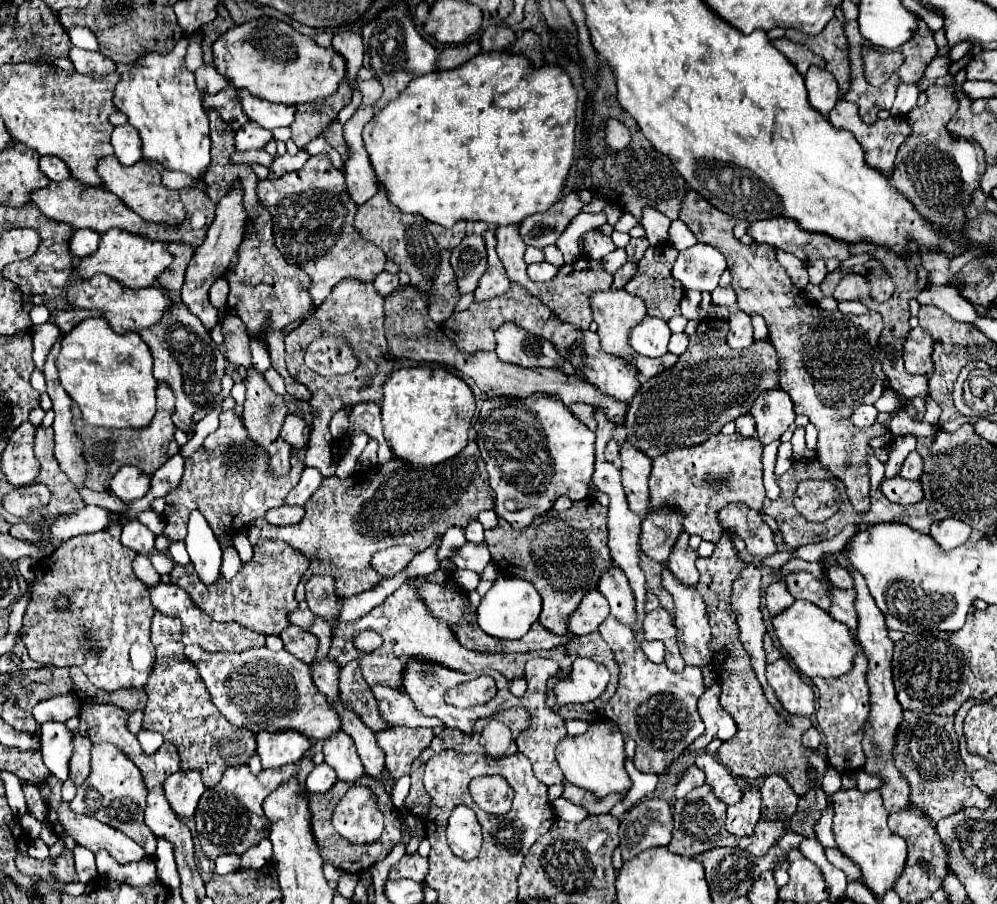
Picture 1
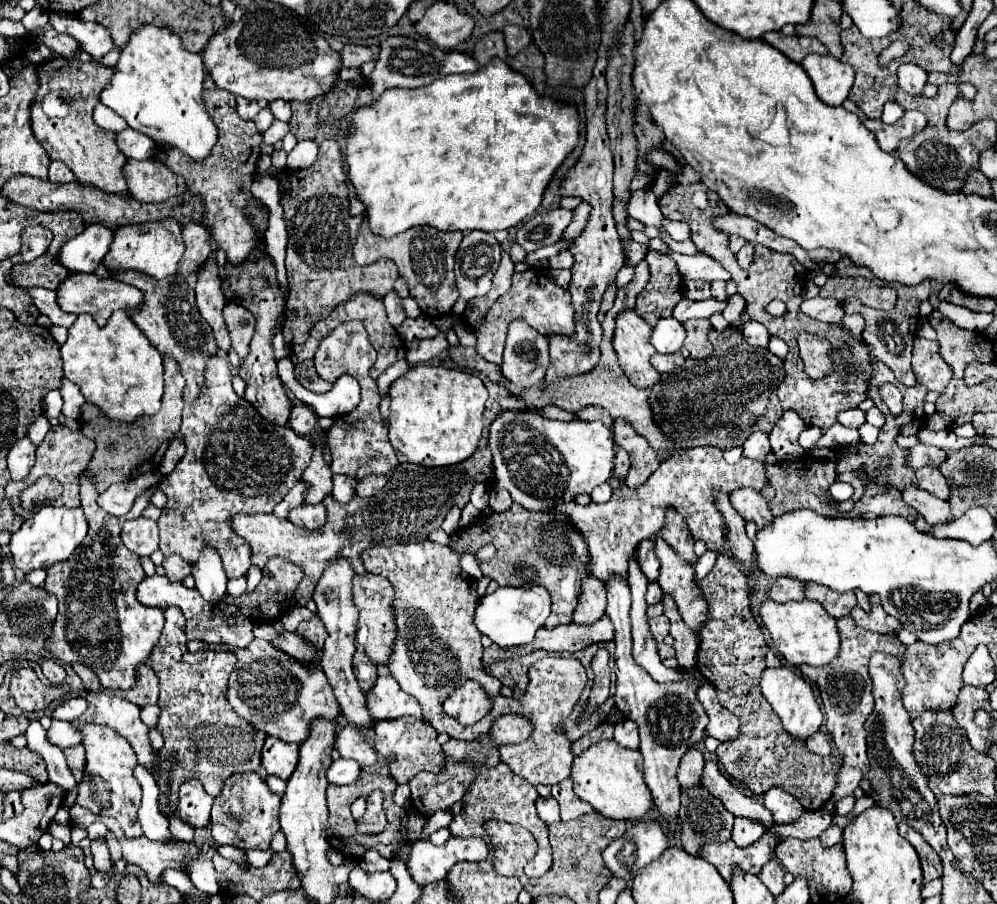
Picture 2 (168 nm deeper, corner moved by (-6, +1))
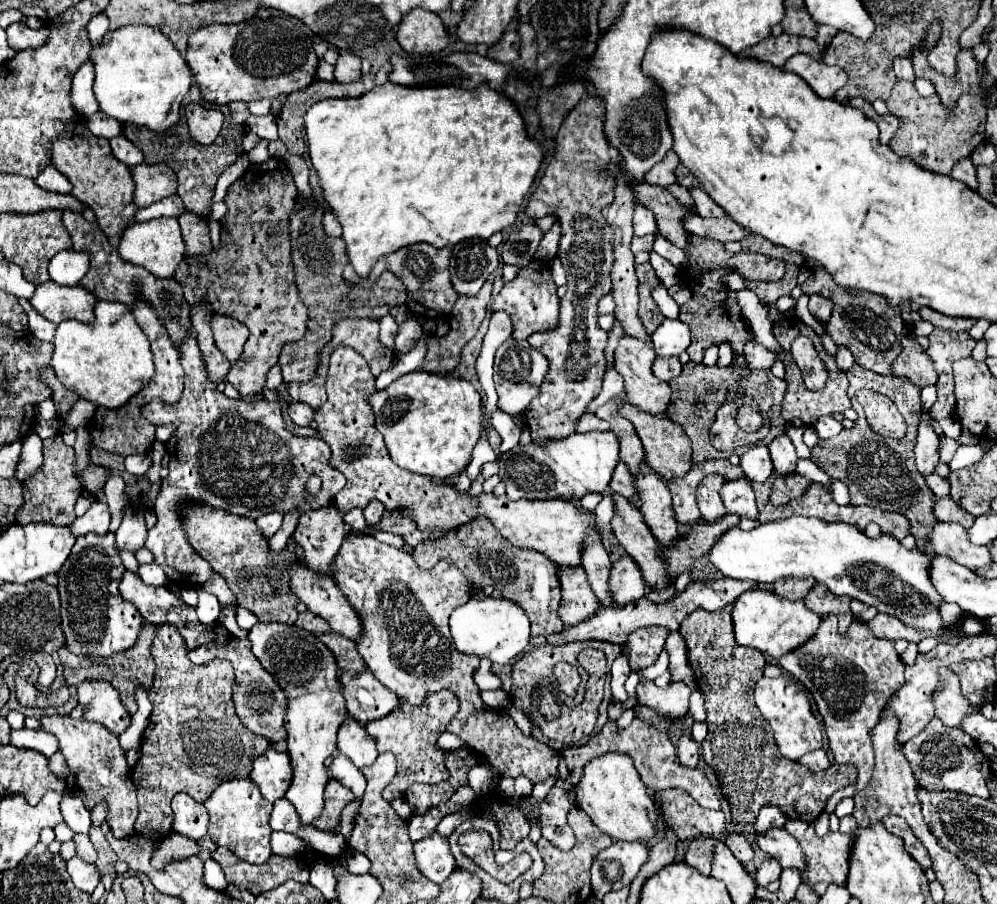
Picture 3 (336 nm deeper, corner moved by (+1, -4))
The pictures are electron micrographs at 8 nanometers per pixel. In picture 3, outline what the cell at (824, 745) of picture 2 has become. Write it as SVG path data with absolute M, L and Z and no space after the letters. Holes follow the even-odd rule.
M823 748L805 754L799 762L801 762L805 768L809 768L811 772L821 772L821 770L827 770L827 768L831 766L831 764L829 764L829 758L827 758L827 752L825 752Z

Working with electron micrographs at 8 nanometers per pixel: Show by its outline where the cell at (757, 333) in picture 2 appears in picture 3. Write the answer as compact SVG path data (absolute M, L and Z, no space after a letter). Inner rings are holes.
M749 342L745 348L745 358L747 364L753 366L755 370L769 370L775 362L775 354L763 348L759 342Z

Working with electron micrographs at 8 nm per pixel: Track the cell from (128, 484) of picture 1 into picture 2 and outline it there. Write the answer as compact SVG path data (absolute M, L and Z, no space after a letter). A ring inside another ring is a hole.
M144 473L144 475L138 475L136 479L132 481L124 481L124 483L118 483L118 485L110 485L100 497L98 497L98 505L110 513L110 515L124 515L130 511L130 507L134 505L134 499L138 495L142 495L150 485L154 485L156 475L154 473Z

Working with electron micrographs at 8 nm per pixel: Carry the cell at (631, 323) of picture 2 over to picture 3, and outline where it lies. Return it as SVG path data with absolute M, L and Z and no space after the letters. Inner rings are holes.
M623 336L619 340L617 350L615 350L615 368L625 380L625 394L627 394L627 402L631 406L635 406L635 408L639 408L647 414L653 414L653 416L665 416L667 408L669 408L669 402L671 402L671 388L669 388L667 382L659 380L651 372L655 356L657 354L655 354L651 344L645 344L645 342L639 342L635 338Z

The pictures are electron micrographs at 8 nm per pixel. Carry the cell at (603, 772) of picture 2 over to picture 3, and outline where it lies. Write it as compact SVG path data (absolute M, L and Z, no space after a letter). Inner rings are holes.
M605 754L585 766L581 782L575 786L577 806L591 818L591 822L613 840L647 842L657 834L657 806L639 778L633 760L625 754Z

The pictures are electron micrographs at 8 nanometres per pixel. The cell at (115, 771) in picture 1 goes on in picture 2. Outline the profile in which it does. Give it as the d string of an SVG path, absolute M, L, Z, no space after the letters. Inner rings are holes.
M74 723L74 725L82 731L82 743L86 747L86 771L82 783L78 785L76 803L90 809L94 815L114 817L120 823L126 837L130 839L140 837L142 827L138 821L138 809L142 801L142 787L134 777L138 761L132 745L124 737L118 737L118 733L102 725L90 725L90 723Z

